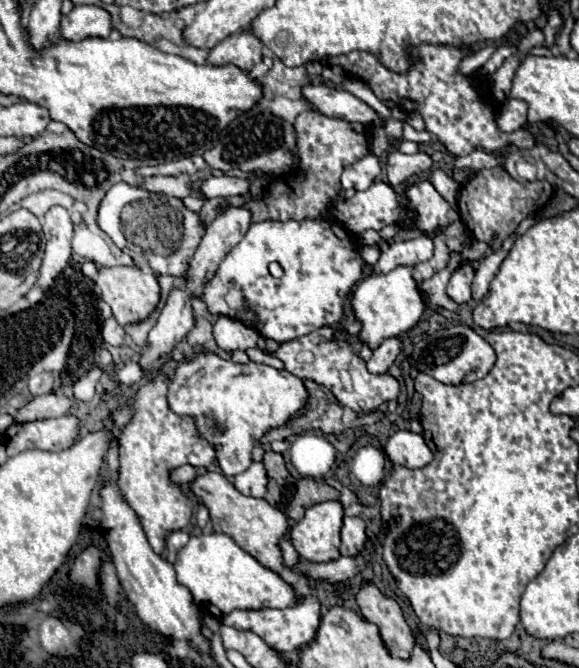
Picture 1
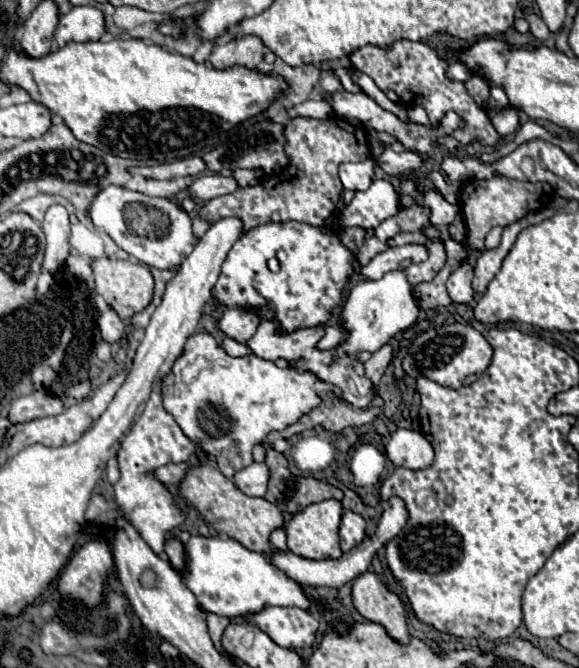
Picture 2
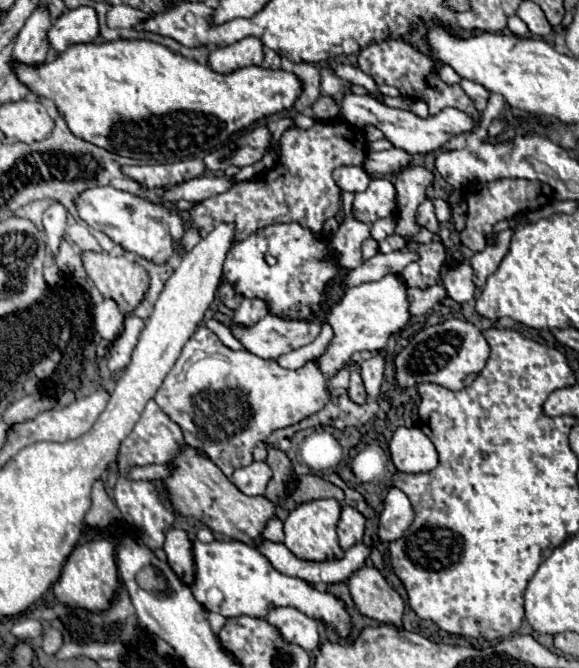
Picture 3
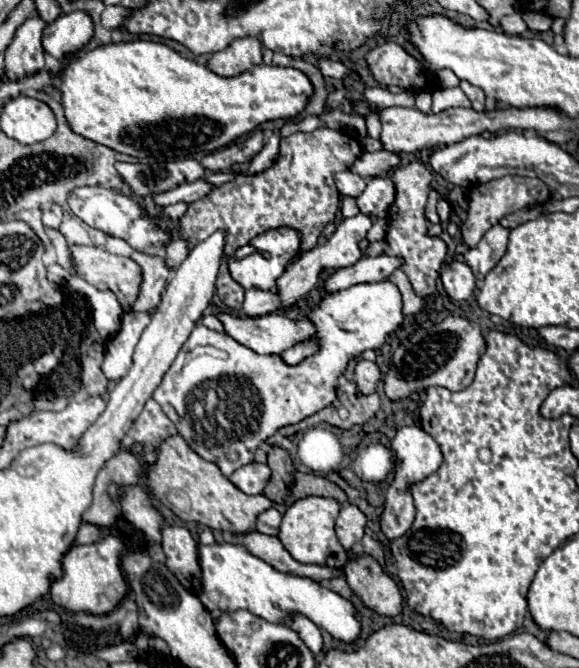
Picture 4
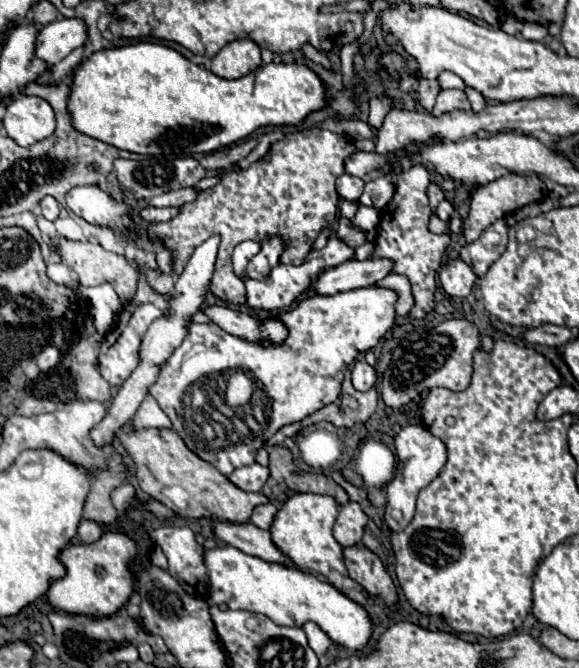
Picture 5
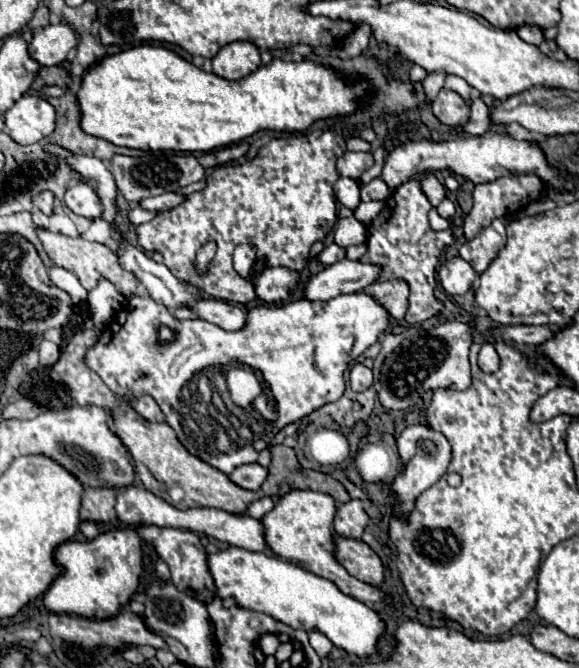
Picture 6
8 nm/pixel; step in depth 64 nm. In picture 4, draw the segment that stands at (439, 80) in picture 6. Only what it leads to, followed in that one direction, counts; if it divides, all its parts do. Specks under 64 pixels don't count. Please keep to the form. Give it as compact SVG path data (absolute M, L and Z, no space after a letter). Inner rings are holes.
M420 90L420 92L416 94L416 104L414 104L414 108L420 110L420 112L424 112L424 114L428 114L428 112L430 112L430 106L432 106L430 92L428 92L428 90Z

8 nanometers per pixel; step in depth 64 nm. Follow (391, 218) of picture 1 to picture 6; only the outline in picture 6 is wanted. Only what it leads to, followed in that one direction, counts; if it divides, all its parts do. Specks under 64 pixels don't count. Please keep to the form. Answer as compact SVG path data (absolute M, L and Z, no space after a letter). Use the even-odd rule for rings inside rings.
M374 178L368 184L362 186L362 202L384 202L388 200L388 196L392 194L392 190L388 188L388 184L384 184L382 178Z

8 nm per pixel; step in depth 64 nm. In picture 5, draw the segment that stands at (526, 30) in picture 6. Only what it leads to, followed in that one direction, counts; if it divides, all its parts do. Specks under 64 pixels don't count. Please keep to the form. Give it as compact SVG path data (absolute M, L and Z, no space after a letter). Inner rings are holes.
M524 22L524 28L522 28L524 38L528 38L528 40L544 40L546 34L548 34L546 26L536 24L536 22Z

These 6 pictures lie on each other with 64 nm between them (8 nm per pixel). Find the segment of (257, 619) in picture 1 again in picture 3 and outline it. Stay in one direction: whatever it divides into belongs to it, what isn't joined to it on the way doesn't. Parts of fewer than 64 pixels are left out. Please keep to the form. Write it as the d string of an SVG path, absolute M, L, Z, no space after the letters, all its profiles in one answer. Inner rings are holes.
M270 608L266 614L268 624L272 624L284 640L298 644L304 650L318 648L318 622L296 608Z

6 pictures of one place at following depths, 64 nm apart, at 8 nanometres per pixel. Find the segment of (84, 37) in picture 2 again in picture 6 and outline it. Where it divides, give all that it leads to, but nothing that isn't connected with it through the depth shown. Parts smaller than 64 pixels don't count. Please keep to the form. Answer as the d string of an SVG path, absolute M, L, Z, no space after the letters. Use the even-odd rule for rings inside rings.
M48 24L30 40L30 56L42 66L58 66L66 60L66 54L78 46L78 42L80 38L70 24Z

